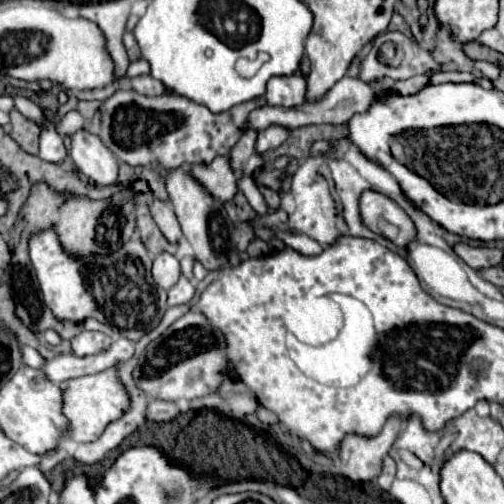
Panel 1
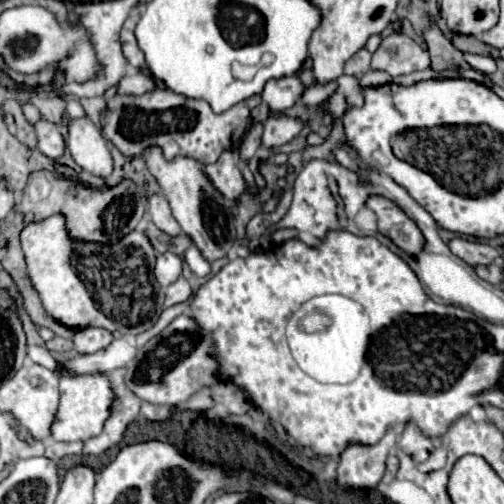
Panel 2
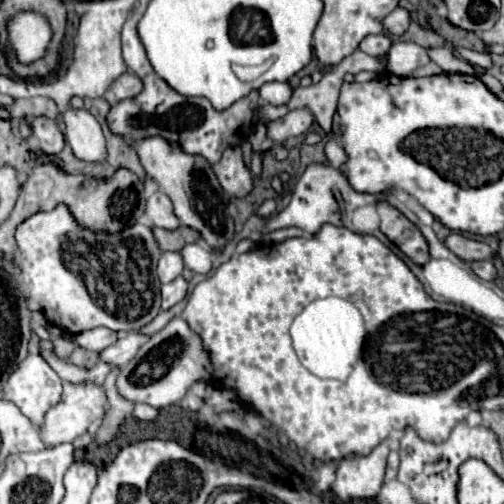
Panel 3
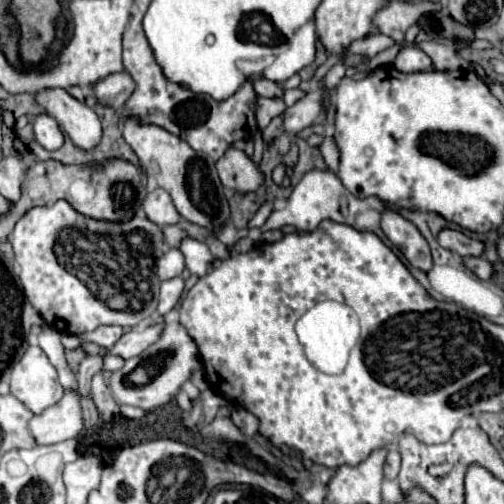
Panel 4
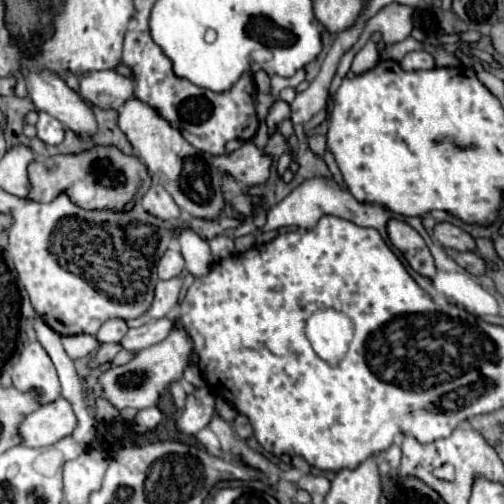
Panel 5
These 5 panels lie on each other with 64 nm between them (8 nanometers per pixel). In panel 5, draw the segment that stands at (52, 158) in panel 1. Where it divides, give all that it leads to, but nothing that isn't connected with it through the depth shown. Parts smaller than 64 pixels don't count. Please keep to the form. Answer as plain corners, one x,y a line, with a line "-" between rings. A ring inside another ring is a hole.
46,112
38,114
36,132
38,132
38,138
48,146
58,146
64,140
64,126
56,118
48,116

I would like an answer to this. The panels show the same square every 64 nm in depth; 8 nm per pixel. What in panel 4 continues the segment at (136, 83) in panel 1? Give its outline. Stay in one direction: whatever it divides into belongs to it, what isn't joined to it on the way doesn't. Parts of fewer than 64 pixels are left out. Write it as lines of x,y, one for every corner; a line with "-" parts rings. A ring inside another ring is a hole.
118,72
116,76
108,76
108,80
102,80
100,84
96,84
92,94
102,104
114,110
120,110
134,90
136,90
136,82
132,80
132,76
128,76
128,72

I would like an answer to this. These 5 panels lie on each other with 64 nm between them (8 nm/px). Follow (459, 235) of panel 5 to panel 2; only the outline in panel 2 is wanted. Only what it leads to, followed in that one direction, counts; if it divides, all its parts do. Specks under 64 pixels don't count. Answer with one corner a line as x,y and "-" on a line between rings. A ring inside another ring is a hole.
454,238
450,244
450,250
454,256
458,256
460,260
464,260
470,266
480,266
480,264
492,264
500,252
488,244
480,244
480,242
468,242
464,238

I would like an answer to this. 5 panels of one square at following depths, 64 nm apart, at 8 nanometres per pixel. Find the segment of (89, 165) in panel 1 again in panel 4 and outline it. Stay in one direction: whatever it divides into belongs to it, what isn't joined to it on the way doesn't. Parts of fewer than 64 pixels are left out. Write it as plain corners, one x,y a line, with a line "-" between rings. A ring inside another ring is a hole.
44,90
36,98
58,120
76,148
92,150
100,144
102,124
92,108
74,100
66,90

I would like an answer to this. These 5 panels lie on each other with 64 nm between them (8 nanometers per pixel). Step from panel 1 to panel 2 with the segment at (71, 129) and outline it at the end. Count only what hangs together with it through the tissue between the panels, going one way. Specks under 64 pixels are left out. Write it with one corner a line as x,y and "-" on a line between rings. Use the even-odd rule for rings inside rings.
70,98
70,100
68,100
66,116
68,116
68,120
78,120
78,118
84,118
84,110
82,110
82,106
80,106
80,102
78,102
76,98

